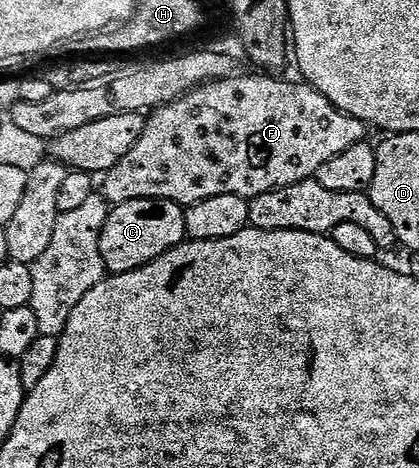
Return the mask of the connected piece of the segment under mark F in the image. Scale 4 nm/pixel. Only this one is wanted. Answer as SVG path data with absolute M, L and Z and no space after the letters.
M240 73L234 79L219 79L216 83L205 83L195 88L188 95L181 96L177 101L173 101L164 107L157 107L147 115L147 124L133 149L113 165L113 169L106 172L101 179L101 194L108 204L124 203L125 201L137 201L138 199L168 199L180 205L190 205L200 203L209 197L221 197L222 195L240 195L248 201L261 193L269 193L278 187L300 183L306 179L313 179L317 169L325 165L325 161L333 161L339 153L345 153L345 149L353 149L353 145L364 142L368 138L369 128L357 117L347 115L341 109L337 109L330 101L317 90L316 87L309 86L308 83L296 81L296 83L286 83L283 77L272 77L267 73L254 73L246 75Z

